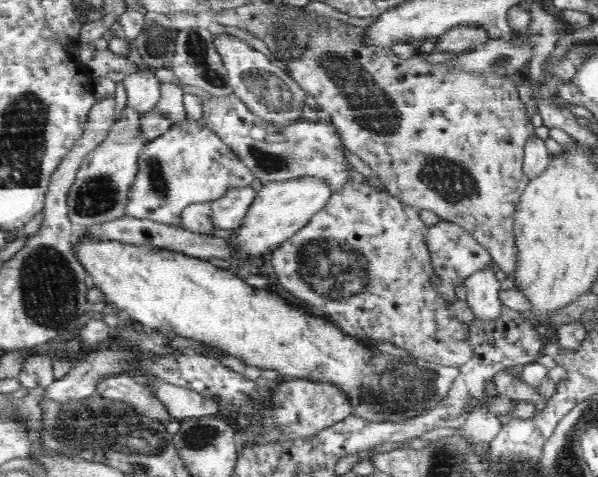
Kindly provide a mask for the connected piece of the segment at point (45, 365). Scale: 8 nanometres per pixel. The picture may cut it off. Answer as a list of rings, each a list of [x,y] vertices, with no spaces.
[[[47,353],[30,354],[17,378],[25,389],[45,389],[56,380],[53,375],[51,356]]]

